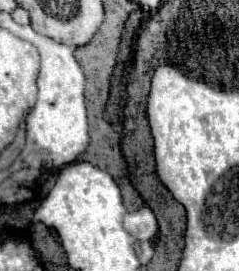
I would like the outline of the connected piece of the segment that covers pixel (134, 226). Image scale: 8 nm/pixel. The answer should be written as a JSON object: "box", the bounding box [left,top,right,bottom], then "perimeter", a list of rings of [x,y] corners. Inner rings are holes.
{"box":[124,206,158,242],"perimeter":[[[148,206],[128,212],[124,218],[124,228],[140,242],[152,240],[158,234],[158,222],[154,218],[154,212]]]}

